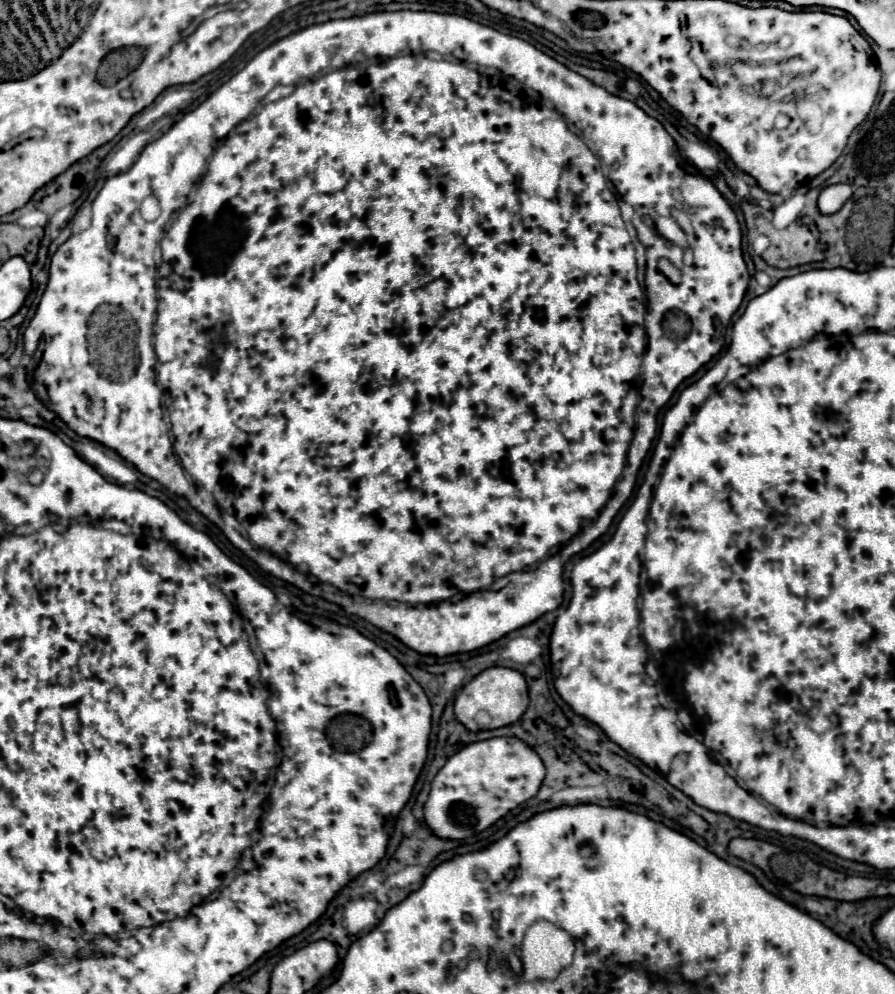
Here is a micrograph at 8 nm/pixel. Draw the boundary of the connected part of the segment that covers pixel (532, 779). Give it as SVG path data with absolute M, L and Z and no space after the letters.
M490 738L464 746L440 768L424 804L424 820L438 838L462 840L486 830L514 806L532 798L546 776L540 756L520 738Z

